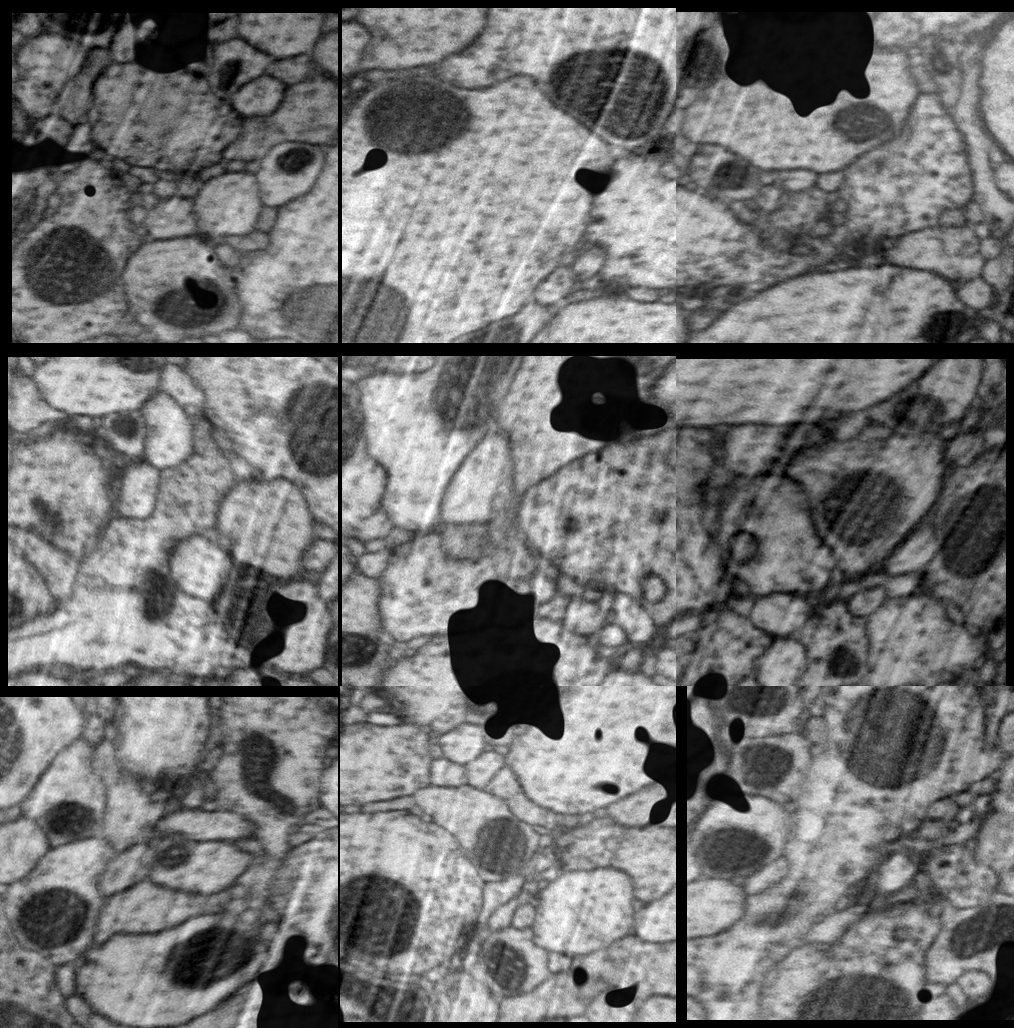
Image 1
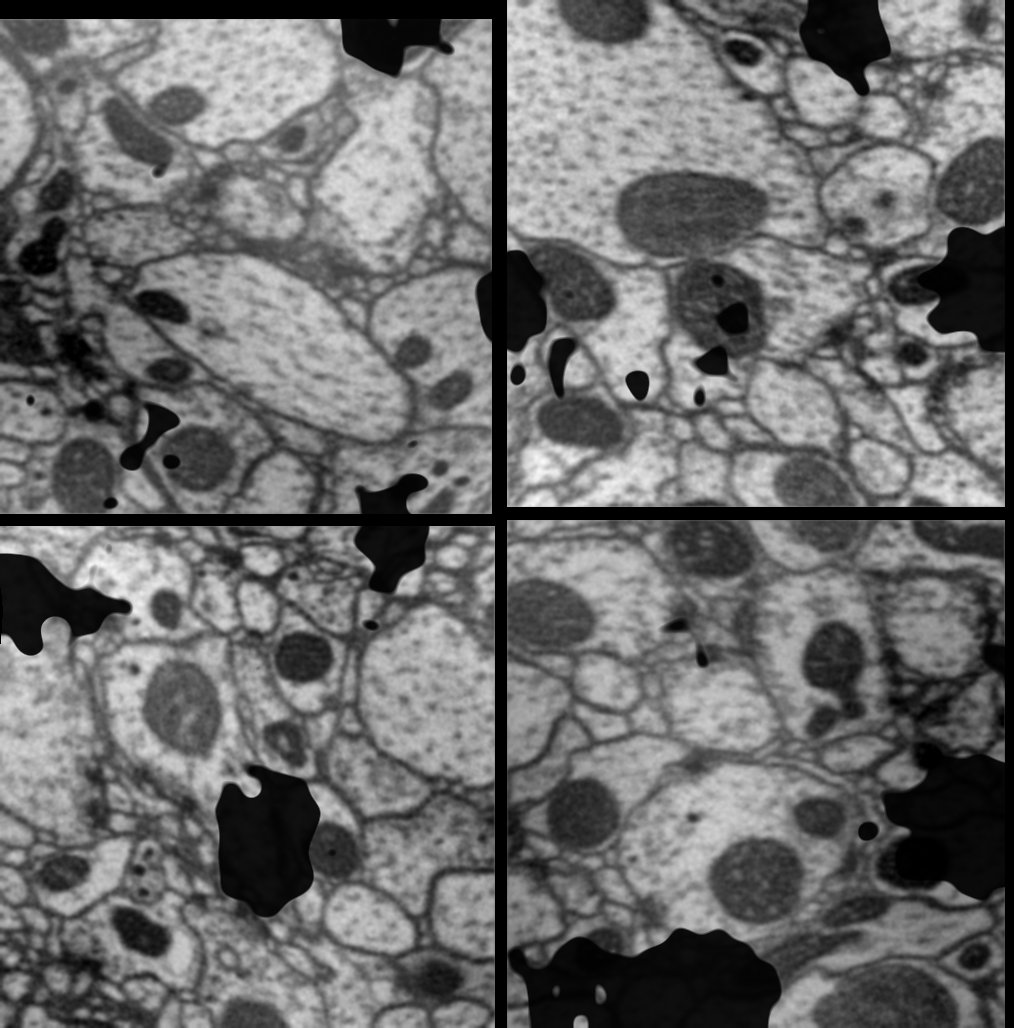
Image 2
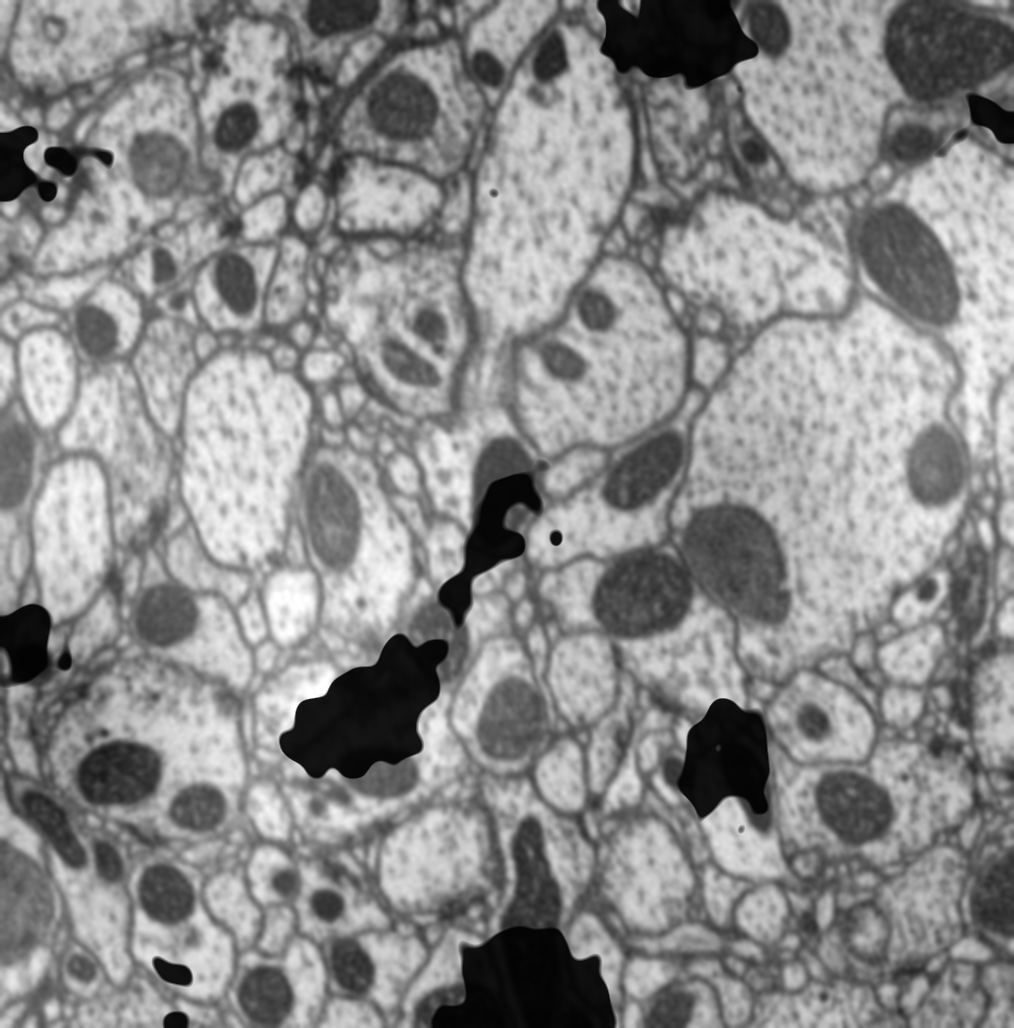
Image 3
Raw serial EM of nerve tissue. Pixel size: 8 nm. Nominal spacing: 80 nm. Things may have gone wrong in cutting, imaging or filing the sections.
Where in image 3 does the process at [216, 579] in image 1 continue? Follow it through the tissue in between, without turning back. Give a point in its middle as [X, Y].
[559, 777]

